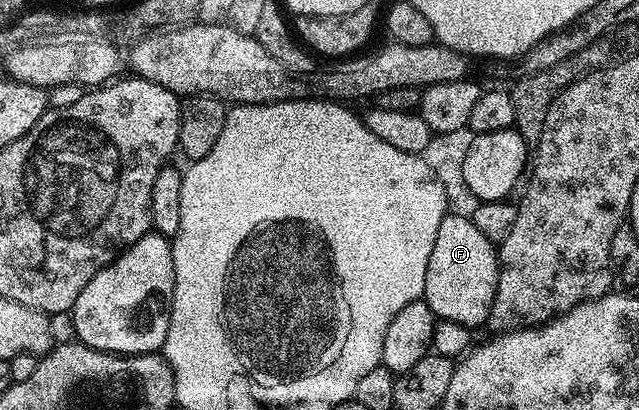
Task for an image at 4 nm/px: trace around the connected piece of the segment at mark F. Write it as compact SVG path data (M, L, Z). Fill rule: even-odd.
M447 214L436 230L432 254L428 254L428 270L424 274L422 295L435 317L448 322L460 322L471 330L480 329L490 317L498 285L498 250L480 230L476 230L469 215Z

